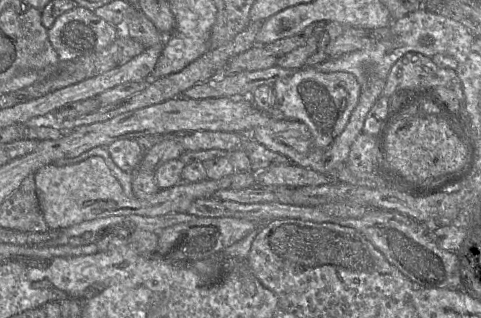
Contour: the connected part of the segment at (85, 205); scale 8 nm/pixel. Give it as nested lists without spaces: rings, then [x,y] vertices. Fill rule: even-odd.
[[[86,152],[75,158],[66,158],[38,169],[34,174],[40,210],[50,230],[64,230],[84,221],[109,216],[158,216],[168,213],[185,213],[198,198],[207,198],[220,189],[230,188],[232,176],[218,180],[203,179],[197,182],[180,181],[172,188],[159,190],[146,198],[128,198],[106,162],[99,155]]]

